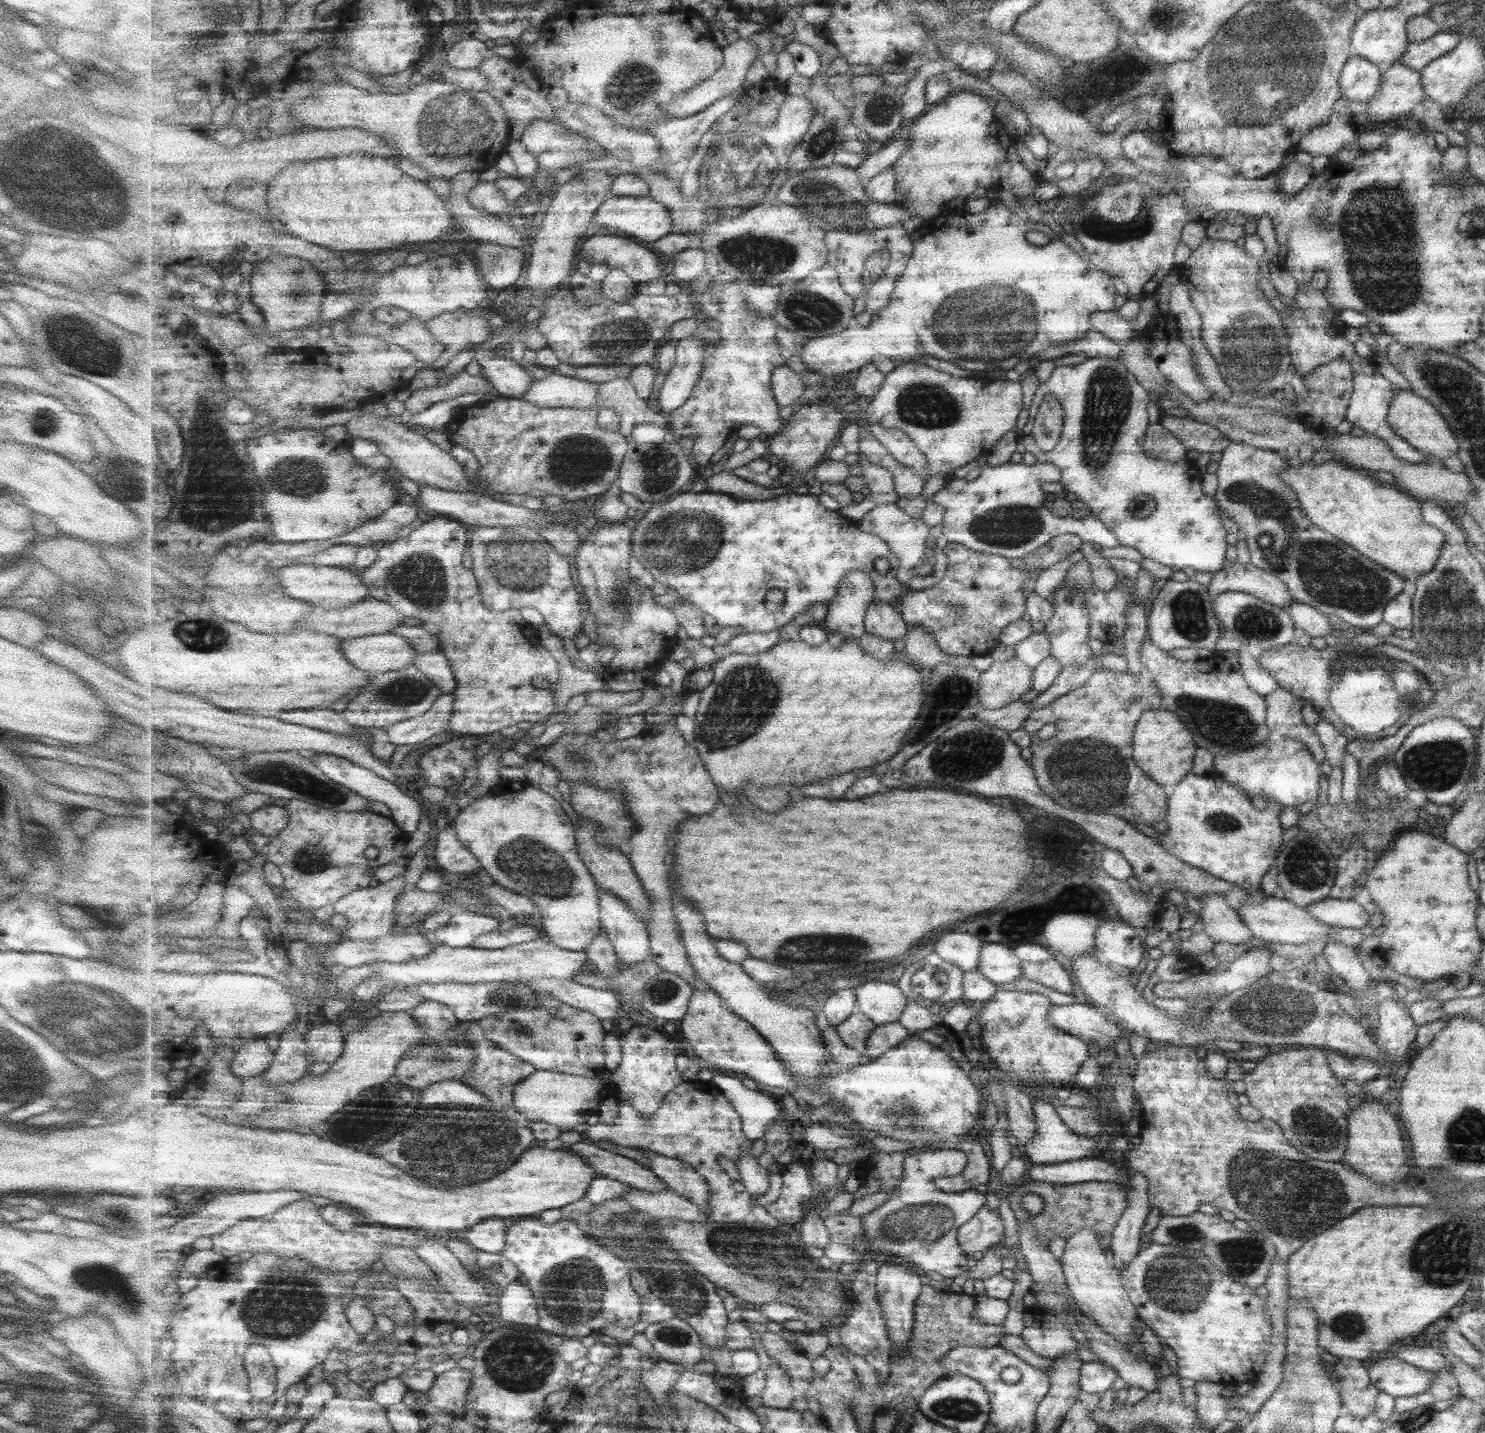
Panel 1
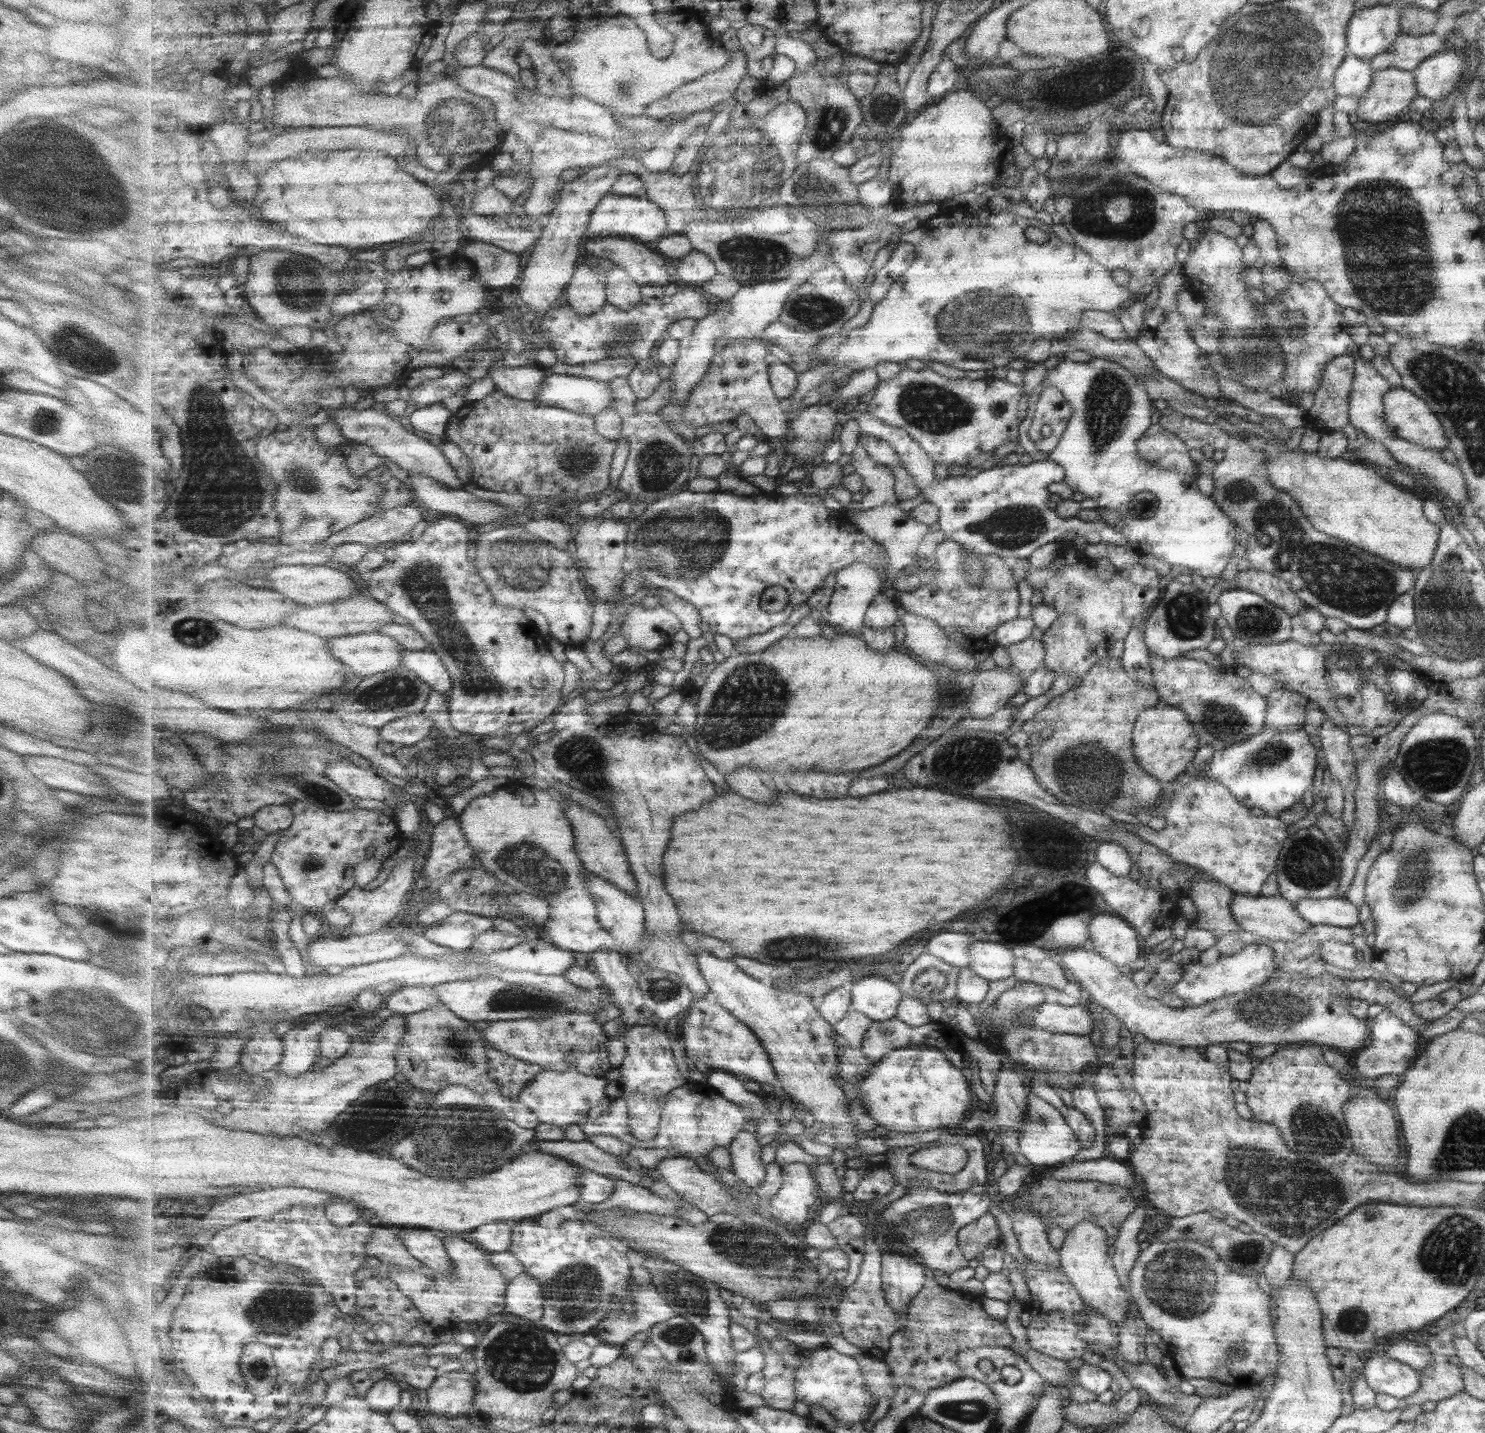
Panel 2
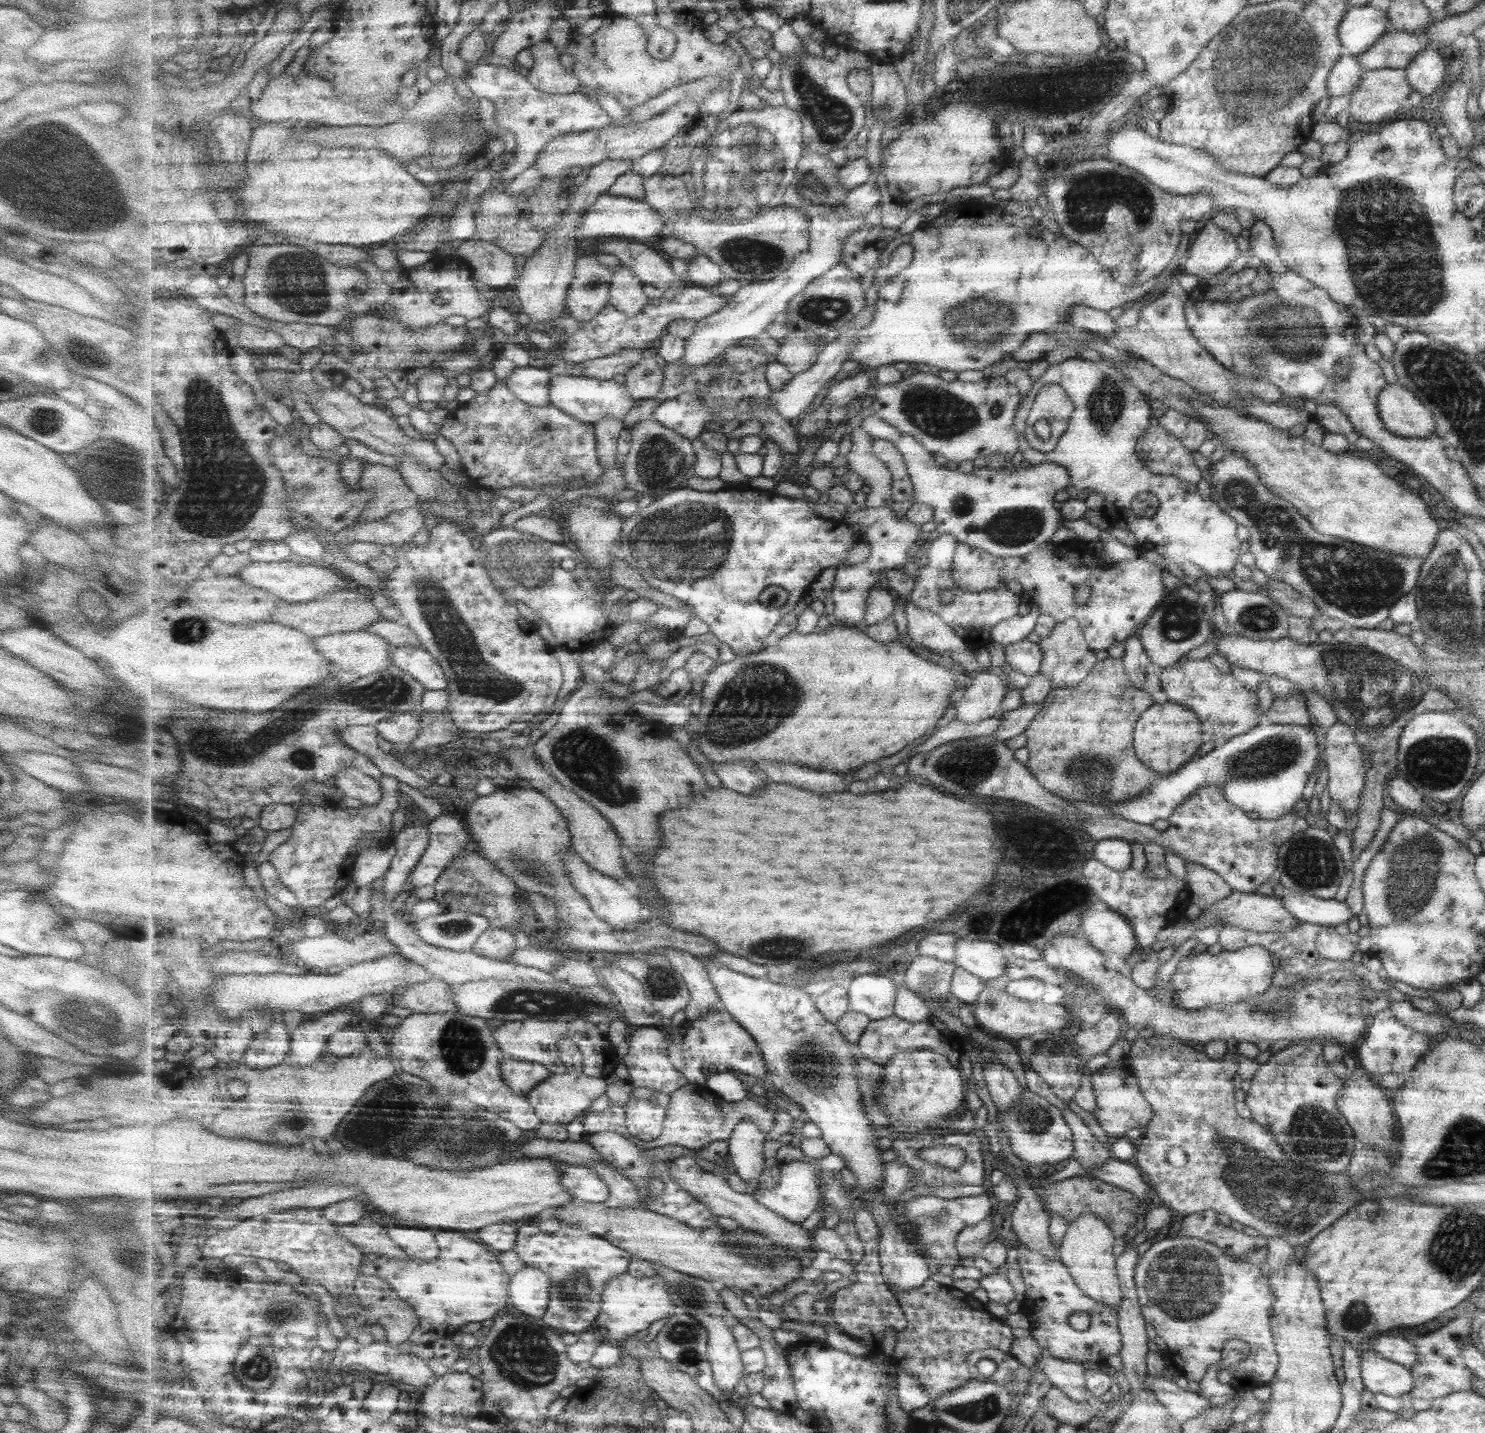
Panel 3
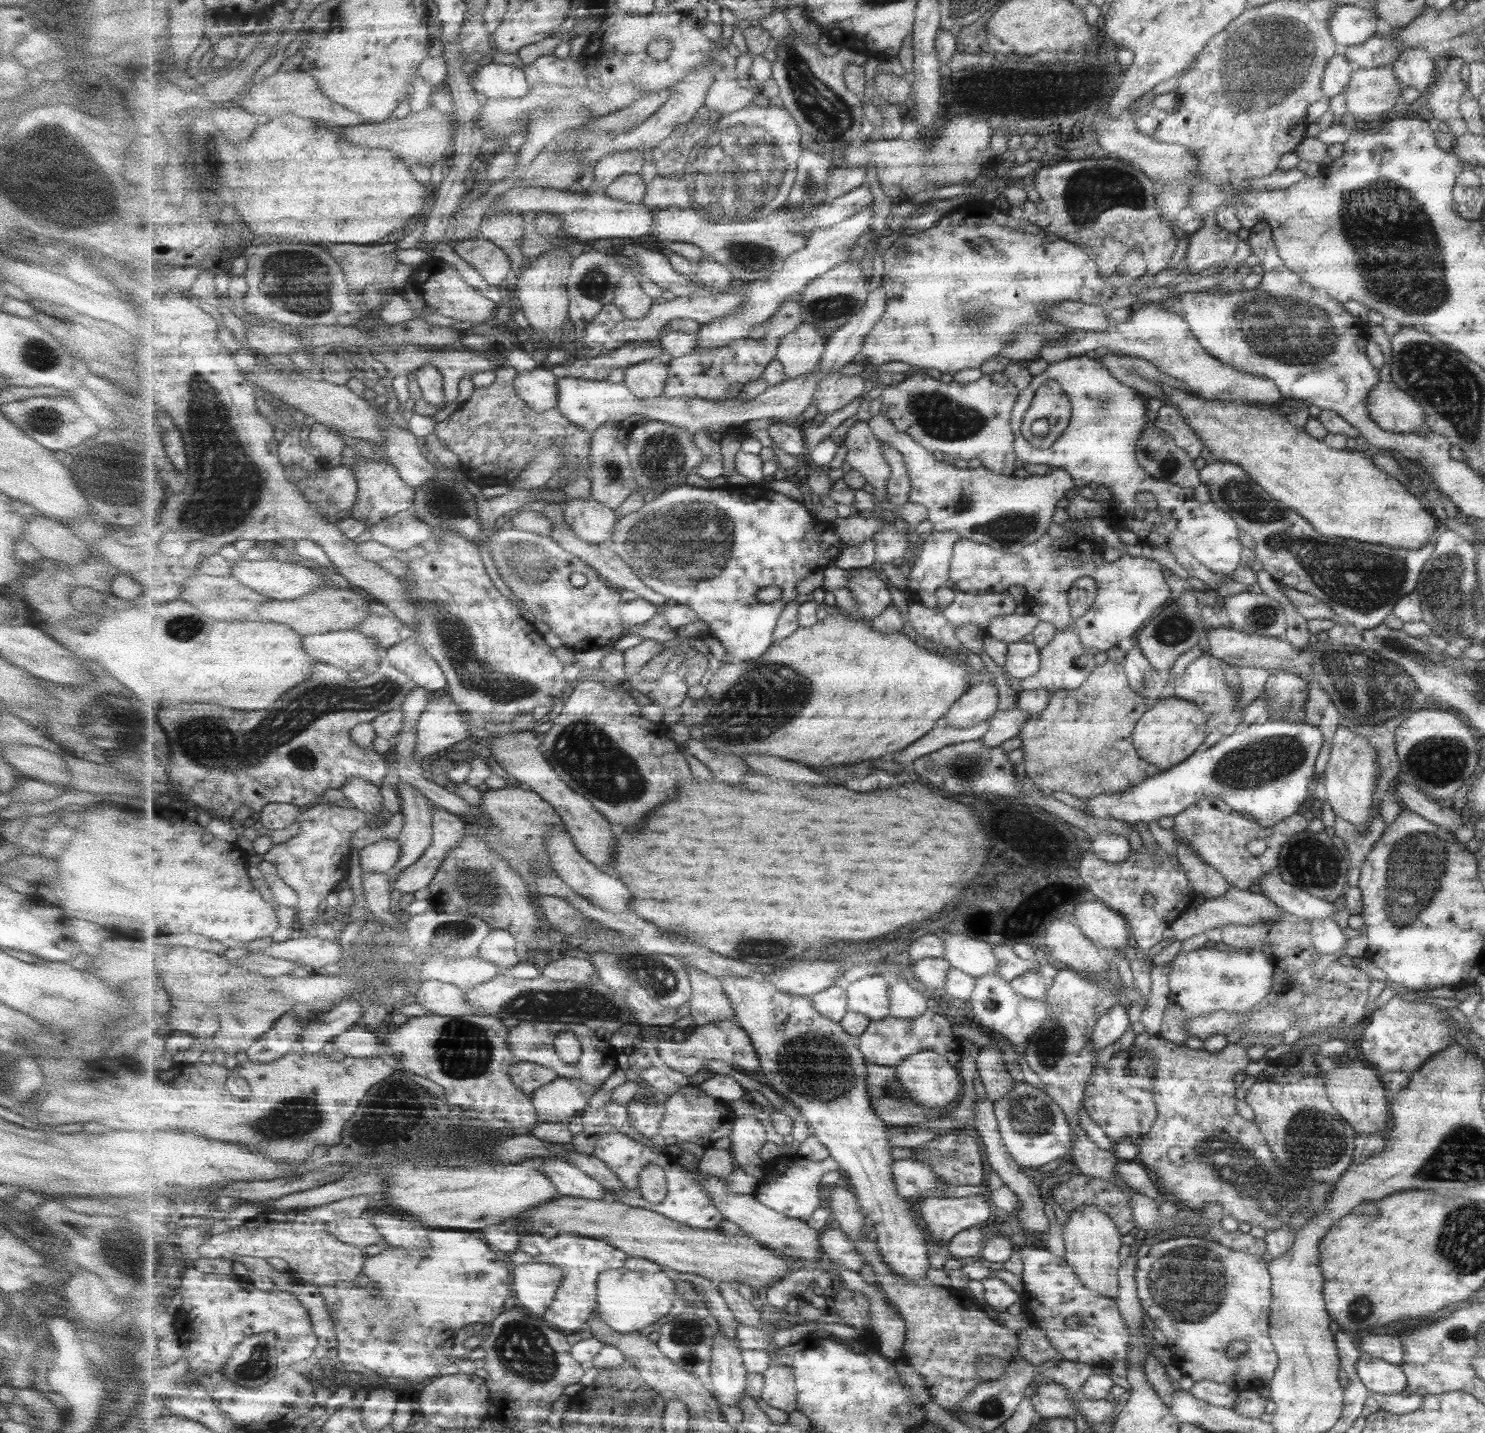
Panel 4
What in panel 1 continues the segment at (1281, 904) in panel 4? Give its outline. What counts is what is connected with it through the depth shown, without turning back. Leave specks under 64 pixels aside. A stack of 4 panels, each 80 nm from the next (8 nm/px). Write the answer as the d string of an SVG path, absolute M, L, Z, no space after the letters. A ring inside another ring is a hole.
M1325 898L1317 903L1305 905L1303 910L1315 921L1333 928L1361 929L1367 925L1368 915L1362 906L1351 899Z

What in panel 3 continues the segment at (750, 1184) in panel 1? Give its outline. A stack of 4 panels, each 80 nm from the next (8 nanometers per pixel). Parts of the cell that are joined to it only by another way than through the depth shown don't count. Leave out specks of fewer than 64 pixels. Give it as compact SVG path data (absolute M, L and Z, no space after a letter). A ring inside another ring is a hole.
M740 1122L734 1130L733 1136L728 1140L727 1157L731 1167L742 1180L759 1180L765 1170L764 1144L767 1142L763 1132L754 1122Z

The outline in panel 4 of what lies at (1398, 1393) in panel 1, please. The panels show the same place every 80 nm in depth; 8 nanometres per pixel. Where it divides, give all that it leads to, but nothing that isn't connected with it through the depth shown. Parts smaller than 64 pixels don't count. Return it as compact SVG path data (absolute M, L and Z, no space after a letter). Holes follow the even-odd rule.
M1359 1352L1355 1365L1357 1378L1368 1394L1397 1394L1405 1392L1407 1379L1399 1365L1394 1365Z

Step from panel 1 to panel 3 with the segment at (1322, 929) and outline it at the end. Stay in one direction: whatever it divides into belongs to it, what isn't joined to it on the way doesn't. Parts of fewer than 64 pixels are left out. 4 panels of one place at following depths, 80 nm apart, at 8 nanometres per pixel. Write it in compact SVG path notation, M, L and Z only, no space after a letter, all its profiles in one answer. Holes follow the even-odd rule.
M1232 890L1229 896L1215 903L1215 905L1211 905L1209 909L1201 911L1196 920L1187 920L1186 924L1173 927L1169 942L1183 942L1190 938L1190 934L1193 934L1195 930L1199 930L1199 927L1207 926L1233 926L1241 930L1256 932L1257 934L1263 934L1264 932L1274 932L1275 934L1286 933L1287 930L1295 927L1298 921L1281 906L1281 902L1279 901L1275 896L1270 897L1258 895L1257 893L1245 894Z

